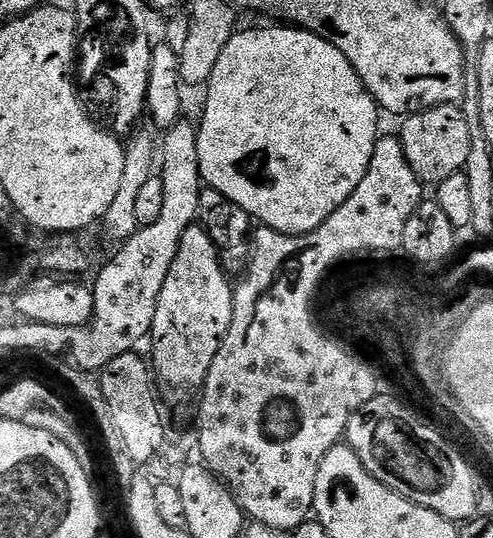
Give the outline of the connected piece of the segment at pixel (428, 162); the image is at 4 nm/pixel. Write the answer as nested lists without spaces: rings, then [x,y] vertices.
[[[457,104],[437,105],[413,113],[411,117],[405,118],[401,125],[400,140],[404,155],[408,155],[408,163],[423,186],[437,187],[444,179],[465,170],[472,149],[472,138],[468,131],[468,122]]]

